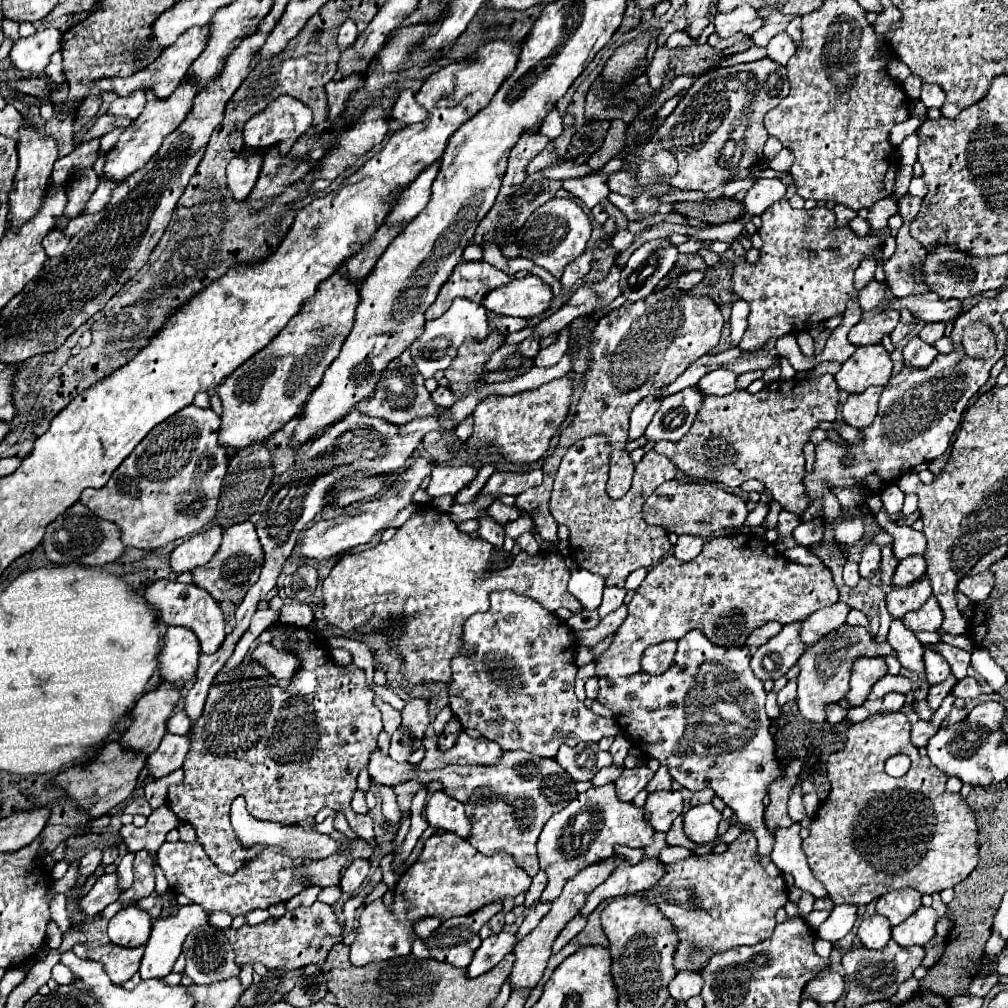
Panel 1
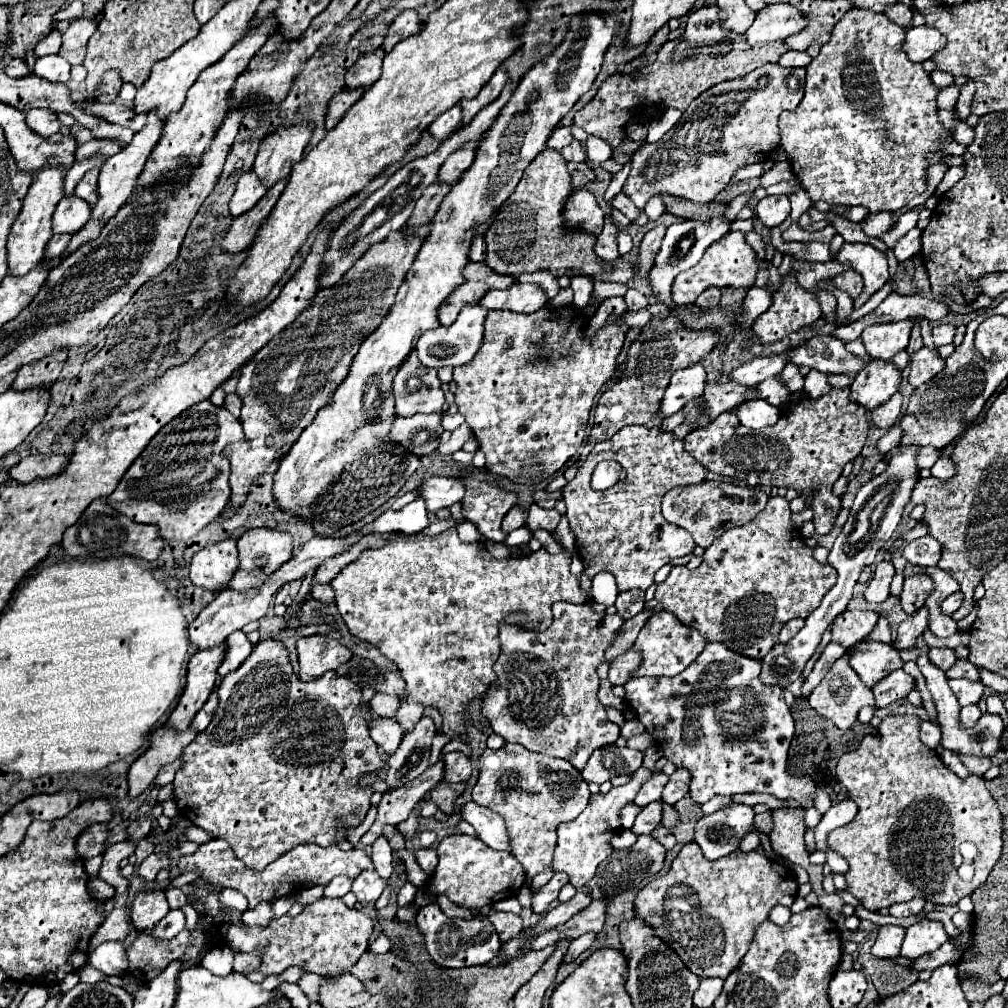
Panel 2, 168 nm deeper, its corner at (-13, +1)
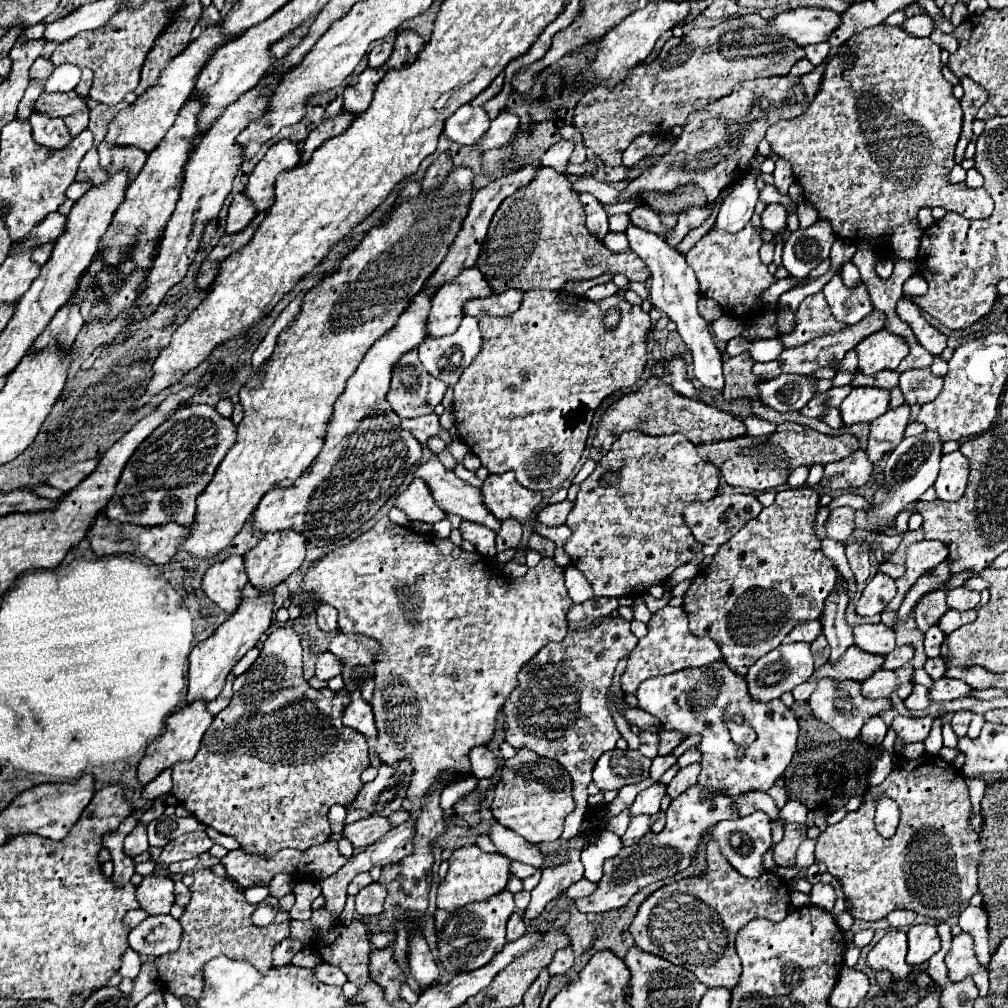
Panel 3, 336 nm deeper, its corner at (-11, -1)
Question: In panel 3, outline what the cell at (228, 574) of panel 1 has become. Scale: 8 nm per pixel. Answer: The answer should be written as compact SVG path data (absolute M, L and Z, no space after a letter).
M297 531L265 533L245 555L249 583L265 589L275 587L291 575L305 559L305 539Z

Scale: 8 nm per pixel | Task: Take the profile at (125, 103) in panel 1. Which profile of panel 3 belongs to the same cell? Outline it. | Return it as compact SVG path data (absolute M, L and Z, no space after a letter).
M43 91L39 99L35 101L35 111L43 111L51 117L69 117L73 113L89 111L89 105L77 91L69 91L69 93L45 93Z

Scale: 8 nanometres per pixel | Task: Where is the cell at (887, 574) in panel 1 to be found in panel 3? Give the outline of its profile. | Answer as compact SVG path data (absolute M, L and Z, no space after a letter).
M935 589L935 591L929 591L925 593L915 609L913 609L913 615L915 615L915 623L921 631L927 631L933 623L937 623L941 619L941 615L947 611L947 605L945 605L945 591L943 589Z

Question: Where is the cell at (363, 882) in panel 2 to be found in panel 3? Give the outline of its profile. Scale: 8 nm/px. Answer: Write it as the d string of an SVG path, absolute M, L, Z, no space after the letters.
M371 883L363 887L355 895L355 907L359 915L379 915L383 911L383 901L385 901L385 887L381 883Z

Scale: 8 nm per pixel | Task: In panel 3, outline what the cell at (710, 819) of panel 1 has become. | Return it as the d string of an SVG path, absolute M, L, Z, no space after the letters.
M755 811L747 817L739 817L739 819L727 819L717 823L707 835L711 841L717 841L721 855L745 877L759 877L763 873L763 865L761 865L761 857L767 849L773 847L771 843L771 829L769 829L769 817L763 811Z

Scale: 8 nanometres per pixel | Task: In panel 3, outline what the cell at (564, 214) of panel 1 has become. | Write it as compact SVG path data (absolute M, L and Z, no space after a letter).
M581 193L581 203L583 203L585 213L587 213L587 223L597 223L595 237L603 239L607 235L607 231L609 231L609 227L607 227L607 213L605 213L603 205L589 193Z

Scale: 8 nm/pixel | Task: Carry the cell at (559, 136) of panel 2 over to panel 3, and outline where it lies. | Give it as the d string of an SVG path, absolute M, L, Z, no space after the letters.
M561 139L561 141L557 141L555 145L551 145L551 147L545 151L545 155L541 157L541 163L547 165L547 167L557 169L559 173L565 173L565 167L567 167L567 161L569 161L569 157L571 157L573 147L575 147L573 141Z

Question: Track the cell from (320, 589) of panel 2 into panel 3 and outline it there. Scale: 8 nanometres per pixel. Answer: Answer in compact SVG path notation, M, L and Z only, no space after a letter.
M321 603L321 605L317 605L315 615L317 615L317 625L321 629L325 629L325 631L337 629L337 611L335 611L335 607L331 607L327 603Z

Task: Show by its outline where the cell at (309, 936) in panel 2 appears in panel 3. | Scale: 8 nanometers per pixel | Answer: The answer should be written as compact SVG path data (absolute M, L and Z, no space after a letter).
M291 919L289 921L289 929L291 929L291 935L289 939L293 941L301 941L303 943L303 949L311 949L315 951L323 963L329 963L329 965L335 965L339 967L353 985L357 987L363 987L367 983L367 963L369 963L369 953L371 953L371 931L369 927L365 925L365 921L361 919L353 919L349 925L333 925L329 931L317 931L311 923L311 919L307 921L297 921L297 919Z

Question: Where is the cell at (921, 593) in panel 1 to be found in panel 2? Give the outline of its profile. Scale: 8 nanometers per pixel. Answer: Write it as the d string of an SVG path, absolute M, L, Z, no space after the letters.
M921 607L913 617L903 621L897 629L897 639L893 641L893 647L901 649L915 649L917 647L917 637L927 629L927 607Z

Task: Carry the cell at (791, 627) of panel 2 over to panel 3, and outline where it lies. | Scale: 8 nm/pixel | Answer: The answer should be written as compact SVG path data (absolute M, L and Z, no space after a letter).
M805 621L805 623L799 623L797 627L791 629L791 633L787 635L789 641L805 641L805 643L811 643L821 631L821 623L819 621Z

